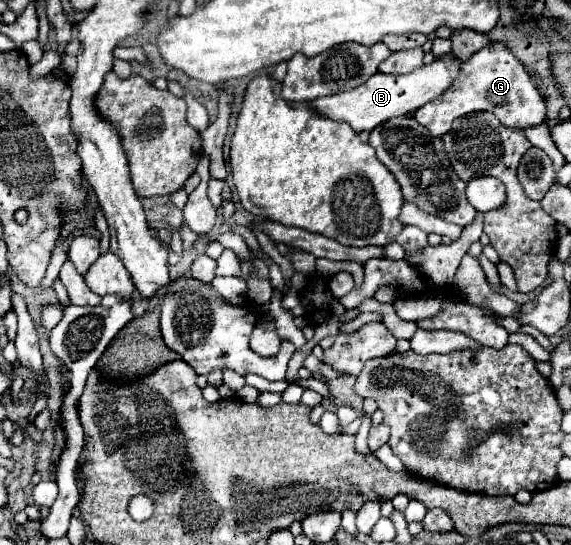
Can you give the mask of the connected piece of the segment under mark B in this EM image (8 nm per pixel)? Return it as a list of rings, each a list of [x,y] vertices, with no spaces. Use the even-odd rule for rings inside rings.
[[[445,56],[445,58],[435,58],[433,64],[427,66],[423,64],[421,68],[417,68],[417,72],[411,72],[409,76],[385,76],[379,72],[359,88],[309,102],[309,108],[335,122],[347,122],[357,134],[363,130],[371,132],[381,122],[395,116],[405,116],[407,112],[413,112],[425,106],[427,102],[435,100],[437,96],[441,96],[449,88],[449,84],[453,84],[459,70],[461,70],[461,60],[455,56]]]

